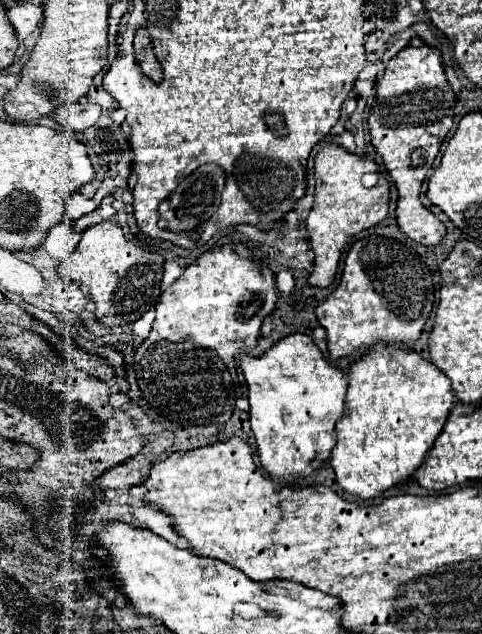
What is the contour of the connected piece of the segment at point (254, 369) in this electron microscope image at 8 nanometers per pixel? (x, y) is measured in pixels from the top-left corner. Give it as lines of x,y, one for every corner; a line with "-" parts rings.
291,334
277,342
271,350
267,350
261,358
241,356
241,370
245,374
249,386
249,416
251,416
251,430
257,440
257,450
261,458
263,470
275,480
293,482
295,478
309,476
319,470
331,454
335,446
335,424
343,414
345,390
347,380
343,372
333,368
321,354
321,350
313,344
313,340
305,334

